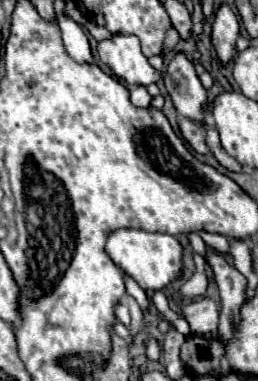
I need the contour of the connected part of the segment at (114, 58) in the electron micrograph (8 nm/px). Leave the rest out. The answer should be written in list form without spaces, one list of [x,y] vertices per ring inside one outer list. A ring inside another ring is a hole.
[[[114,33],[110,39],[98,43],[98,55],[104,65],[130,85],[150,85],[160,79],[160,71],[156,71],[140,51],[136,35]]]

